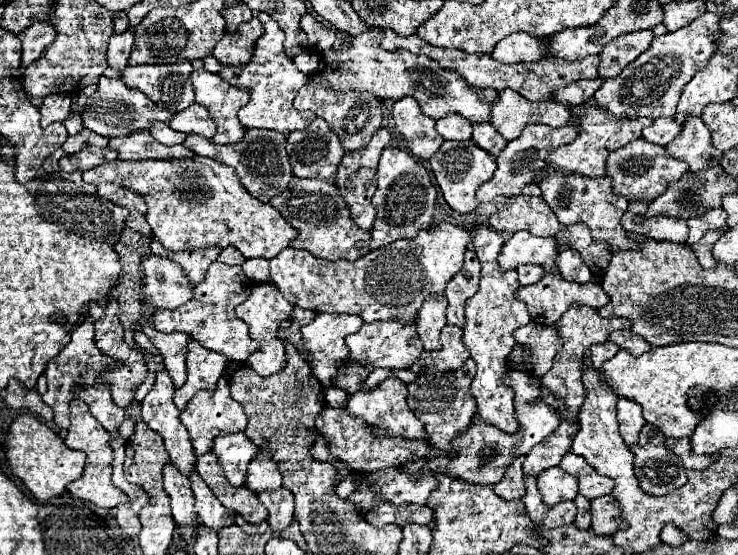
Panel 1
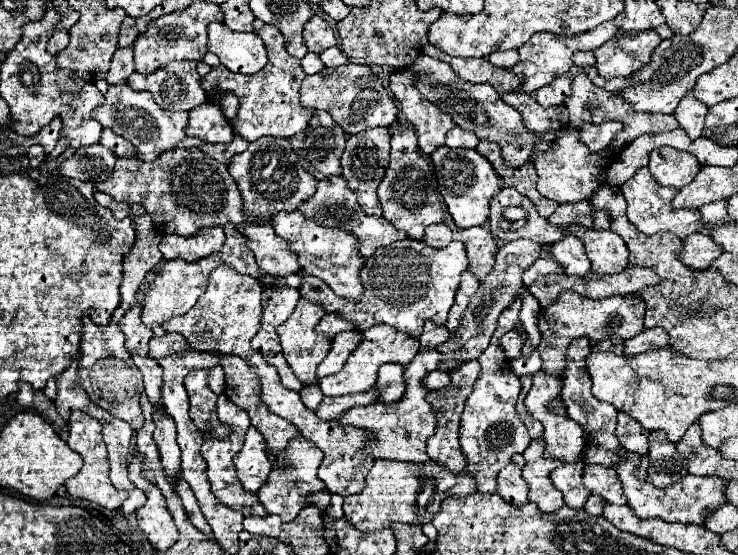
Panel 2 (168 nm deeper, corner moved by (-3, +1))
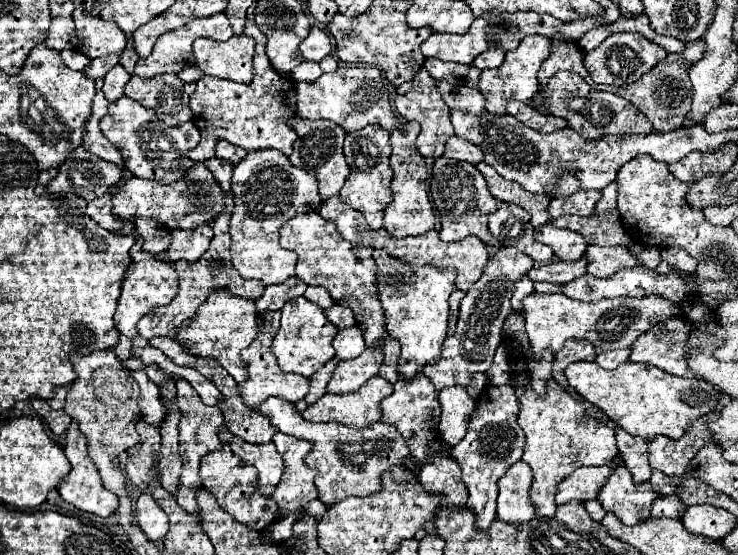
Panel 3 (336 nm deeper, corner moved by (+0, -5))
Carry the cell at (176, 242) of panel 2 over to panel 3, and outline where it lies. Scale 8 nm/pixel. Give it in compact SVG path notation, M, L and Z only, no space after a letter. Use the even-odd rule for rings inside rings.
M208 224L198 226L194 230L174 230L172 244L166 250L166 258L170 262L176 260L196 262L206 252L210 240L212 240L212 228Z

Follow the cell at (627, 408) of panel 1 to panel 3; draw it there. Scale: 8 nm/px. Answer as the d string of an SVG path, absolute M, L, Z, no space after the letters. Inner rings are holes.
M616 426L616 442L618 442L618 454L624 460L626 468L632 472L634 482L646 482L652 472L648 464L648 442L628 434L620 426Z

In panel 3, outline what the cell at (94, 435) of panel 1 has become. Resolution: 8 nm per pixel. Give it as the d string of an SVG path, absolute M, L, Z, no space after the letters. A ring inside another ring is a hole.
M72 420L70 428L66 430L66 446L64 446L64 452L72 464L72 470L70 474L66 476L66 480L58 486L58 492L62 496L64 502L76 506L78 510L84 510L84 512L92 512L96 516L102 516L102 518L108 518L110 514L114 514L118 510L118 496L112 494L110 490L106 490L102 486L102 480L100 480L100 474L92 462L92 458L88 456L88 442L86 442L86 436L80 432L78 428L78 422Z

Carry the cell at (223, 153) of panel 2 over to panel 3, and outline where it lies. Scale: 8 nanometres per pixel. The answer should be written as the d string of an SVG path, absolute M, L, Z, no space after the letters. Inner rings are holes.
M206 160L204 162L208 166L208 170L214 174L214 178L218 180L218 184L222 186L222 190L226 192L226 210L214 220L212 230L214 230L214 238L210 242L210 248L204 252L204 256L198 262L186 262L180 260L174 264L174 270L178 272L178 294L174 296L174 300L166 306L156 306L154 310L150 310L146 316L140 318L138 322L138 334L146 340L150 340L152 336L170 336L176 338L176 330L182 324L182 320L188 320L196 314L198 306L206 300L206 296L210 294L210 290L214 288L230 288L232 294L242 296L242 298L260 298L264 292L264 284L258 280L246 280L242 278L230 260L230 234L228 234L228 226L230 226L230 212L234 208L234 198L232 198L232 190L230 190L230 178L232 178L232 166L230 162L222 162L222 160Z

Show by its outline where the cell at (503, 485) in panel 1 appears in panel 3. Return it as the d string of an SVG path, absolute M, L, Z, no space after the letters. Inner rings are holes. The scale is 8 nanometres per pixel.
M516 462L498 480L498 512L496 516L508 524L530 522L536 518L534 506L528 498L532 484L532 470L524 462Z

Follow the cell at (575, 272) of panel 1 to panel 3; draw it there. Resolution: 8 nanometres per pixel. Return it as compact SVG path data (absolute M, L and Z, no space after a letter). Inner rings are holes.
M544 224L544 226L536 228L534 236L538 242L552 246L558 260L578 260L588 246L586 240L582 238L582 234L578 234L574 230L554 228L552 224Z

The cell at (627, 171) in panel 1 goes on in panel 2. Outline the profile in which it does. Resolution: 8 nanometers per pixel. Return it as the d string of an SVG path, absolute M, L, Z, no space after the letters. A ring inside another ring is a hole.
M663 146L651 152L649 170L657 182L673 188L683 188L689 182L693 182L701 166L693 154Z

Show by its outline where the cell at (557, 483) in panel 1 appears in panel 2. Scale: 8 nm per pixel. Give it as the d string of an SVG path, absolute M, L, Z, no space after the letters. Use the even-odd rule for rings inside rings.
M585 462L565 464L551 472L551 480L559 492L563 492L563 500L569 508L583 508L585 500L591 492L583 486L583 470Z

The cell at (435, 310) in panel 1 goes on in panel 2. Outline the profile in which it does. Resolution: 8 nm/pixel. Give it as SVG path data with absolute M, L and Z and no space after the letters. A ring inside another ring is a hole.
M425 322L423 334L419 338L419 354L409 362L409 366L405 366L405 394L401 396L401 400L391 402L391 404L369 404L363 408L351 408L347 410L339 422L341 424L351 424L351 426L359 426L365 428L369 432L375 434L373 444L369 444L369 448L365 448L365 452L369 452L373 458L387 458L387 460L403 460L403 462L427 462L429 456L425 452L427 446L427 438L433 436L435 426L437 426L437 418L433 414L431 404L427 402L427 394L429 388L421 386L423 378L427 374L431 374L433 370L437 370L437 364L441 360L441 354L437 352L437 344L445 342L449 336L447 328L437 328L435 324Z

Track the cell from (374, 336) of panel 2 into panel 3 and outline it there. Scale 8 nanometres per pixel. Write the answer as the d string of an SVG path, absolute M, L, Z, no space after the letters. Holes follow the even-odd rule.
M382 344L368 346L358 358L344 360L336 366L326 392L332 394L350 394L358 390L368 378L378 374L378 368L382 364Z

